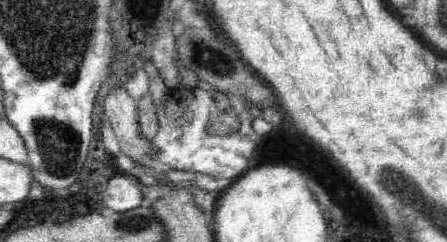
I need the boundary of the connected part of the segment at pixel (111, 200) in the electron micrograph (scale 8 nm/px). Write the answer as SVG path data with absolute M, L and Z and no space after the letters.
M122 171L115 173L108 181L104 192L104 204L115 213L135 209L142 202L143 183Z

